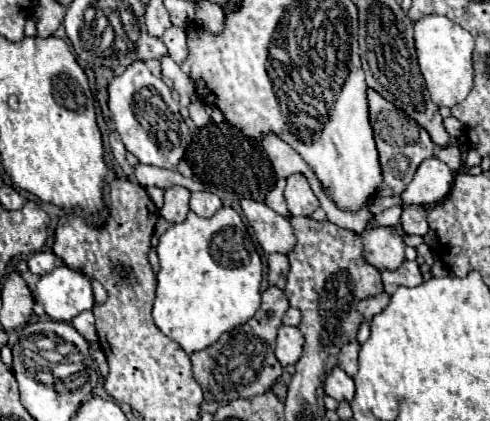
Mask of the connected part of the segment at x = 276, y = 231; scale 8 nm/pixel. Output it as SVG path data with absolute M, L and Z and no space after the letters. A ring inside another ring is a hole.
M238 198L238 202L240 202L240 208L242 208L244 216L248 218L250 226L254 228L256 240L260 242L260 246L264 248L266 254L272 254L272 252L286 254L294 248L296 238L292 234L288 218L278 216L264 202L246 200L246 198Z

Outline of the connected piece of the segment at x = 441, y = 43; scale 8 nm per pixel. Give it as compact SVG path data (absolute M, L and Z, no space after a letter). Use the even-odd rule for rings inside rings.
M424 16L414 24L414 38L416 38L416 54L420 72L426 80L426 88L434 100L436 106L448 106L462 102L474 82L474 70L472 70L472 50L474 50L474 38L470 32L466 32L462 26L454 24L446 16Z

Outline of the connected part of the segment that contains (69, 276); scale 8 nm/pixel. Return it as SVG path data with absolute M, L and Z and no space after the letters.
M68 266L54 268L38 280L36 300L42 302L52 320L60 322L72 322L80 312L92 310L96 304L90 282Z

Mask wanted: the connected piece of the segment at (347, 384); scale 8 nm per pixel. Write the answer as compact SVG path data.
M336 366L326 376L324 392L328 396L332 396L334 400L338 400L338 402L342 402L342 400L348 400L350 402L354 398L354 380L342 368Z

